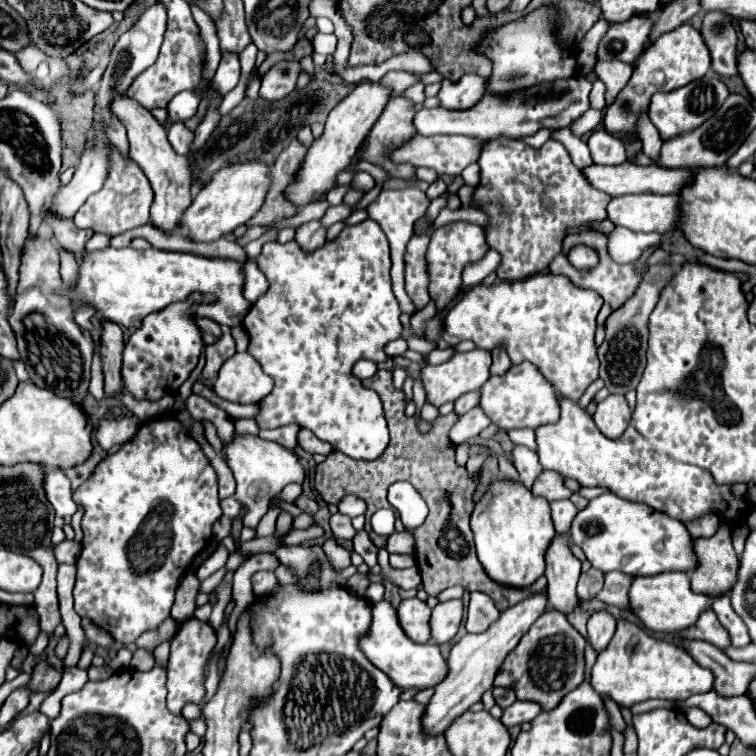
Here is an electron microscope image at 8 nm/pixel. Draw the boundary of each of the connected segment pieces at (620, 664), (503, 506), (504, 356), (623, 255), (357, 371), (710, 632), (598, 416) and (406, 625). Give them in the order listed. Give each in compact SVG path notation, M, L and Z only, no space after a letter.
M628 619L618 621L612 641L604 651L600 651L590 673L592 689L598 695L610 697L618 707L632 707L648 699L684 701L690 695L710 691L712 681L712 673L694 663L694 659L684 649L650 635L640 625Z
M494 479L472 511L472 531L480 563L490 579L500 585L528 587L544 575L544 551L556 535L550 503L532 495L528 487L512 479Z
M496 347L496 349L492 349L490 353L492 353L492 359L494 359L494 363L492 363L492 367L490 367L490 373L492 373L492 375L504 375L504 371L508 371L508 367L512 365L506 349L504 349L504 347Z
M616 227L608 237L608 253L616 263L634 263L640 259L642 251L650 245L660 243L660 235L636 233L626 227Z
M360 361L360 363L356 363L356 367L354 367L354 375L356 375L358 379L370 379L372 373L376 373L376 371L378 371L378 365L372 363L372 361Z
M712 609L704 611L704 615L700 615L700 619L696 621L696 627L690 627L690 631L682 631L680 635L686 639L694 639L694 637L704 639L704 641L708 641L720 649L728 649L732 645L728 631L720 625L720 621L716 619Z
M608 395L604 401L598 403L598 409L594 413L594 423L606 437L616 439L628 427L630 417L632 411L622 395Z
M404 599L398 609L398 623L404 629L404 633L416 641L416 643L426 643L430 641L430 627L428 627L428 619L432 609L422 603L420 599Z

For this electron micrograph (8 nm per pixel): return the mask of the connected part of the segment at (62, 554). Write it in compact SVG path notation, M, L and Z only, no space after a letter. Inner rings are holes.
M64 539L58 545L54 545L54 557L60 565L62 563L76 563L78 555L80 555L80 543L74 539Z

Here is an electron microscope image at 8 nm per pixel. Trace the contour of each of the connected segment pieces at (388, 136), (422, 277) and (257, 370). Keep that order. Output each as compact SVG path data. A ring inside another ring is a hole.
M396 97L386 103L382 115L374 123L370 137L368 137L368 147L360 155L360 159L366 159L370 163L382 165L392 177L404 177L410 179L414 177L414 167L412 165L394 165L388 163L386 153L392 151L394 145L400 145L408 141L408 137L416 135L416 129L412 127L412 101L406 97Z
M425 216L418 219L414 226L414 233L406 245L404 255L404 277L406 277L406 293L416 305L416 309L424 309L430 301L428 297L428 277L426 277L426 263L424 253L429 244L427 231L432 228Z
M234 353L226 359L212 385L218 397L236 403L258 403L272 387L272 379L250 353Z

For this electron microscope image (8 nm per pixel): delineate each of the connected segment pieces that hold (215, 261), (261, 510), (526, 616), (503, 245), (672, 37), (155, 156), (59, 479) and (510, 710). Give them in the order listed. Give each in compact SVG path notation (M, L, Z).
M132 247L126 249L104 249L104 251L92 251L86 253L80 261L80 277L78 277L78 285L70 295L72 303L74 301L86 301L90 305L94 305L94 309L104 317L110 319L118 325L124 325L128 329L138 329L140 321L154 313L154 311L162 311L166 309L170 303L176 301L186 301L188 295L192 293L202 293L202 295L212 295L214 301L210 303L196 303L190 311L190 315L196 317L208 317L212 321L216 321L218 325L226 325L232 327L234 323L240 323L246 313L250 311L250 301L244 297L242 287L244 287L244 265L246 261L236 261L236 259L224 259L224 257L204 257L204 255L196 255L196 253L176 253L176 251L162 251L162 249L146 249L146 251L136 251Z
M234 435L234 441L230 445L224 445L226 449L226 463L232 469L236 481L236 493L228 499L220 501L223 515L232 520L241 512L242 508L247 508L244 515L244 526L256 529L262 515L268 511L272 495L280 493L288 483L298 483L302 485L306 479L306 471L300 465L298 457L294 451L288 451L280 447L278 443L264 441L254 435Z
M536 593L528 599L524 599L522 603L510 607L510 611L504 611L500 615L500 619L496 623L492 623L492 627L488 631L478 633L478 635L464 635L452 647L450 657L448 657L450 671L448 671L446 679L436 685L434 695L422 715L422 727L428 735L440 735L448 727L448 723L452 723L452 719L456 719L470 705L480 701L482 693L492 687L494 675L500 669L500 663L504 661L508 651L512 651L516 647L516 643L528 631L528 627L546 611L546 603L548 603L546 595Z
M508 137L488 139L480 151L480 185L474 191L474 207L480 207L490 215L490 225L486 227L488 245L502 255L502 263L496 269L496 275L504 281L526 279L528 275L548 271L550 259L560 253L564 231L568 227L586 225L592 221L606 219L606 205L610 203L610 195L604 191L594 189L584 173L572 163L566 147L556 141L548 139L540 151L532 147L524 147L524 143Z
M680 25L656 39L634 63L634 71L626 87L616 95L614 103L610 103L604 111L602 125L610 135L620 135L624 143L638 141L638 117L648 111L650 99L654 93L668 93L678 87L684 87L700 77L704 77L710 69L708 47L704 47L702 35L692 25Z
M126 95L120 99L114 99L112 111L118 115L118 119L122 121L122 125L128 131L130 159L140 165L140 169L144 171L144 175L148 177L148 181L152 185L154 203L150 207L150 221L164 231L176 229L176 223L180 221L180 211L184 211L184 207L188 207L188 203L192 203L192 177L190 177L186 157L178 155L172 149L172 145L168 143L168 137L166 137L166 129L158 123L158 119L154 119L150 115L148 109L140 107L140 103L136 103L134 99L130 99Z
M56 469L44 471L44 491L48 501L52 503L56 515L60 517L72 517L76 513L76 503L72 501L72 489L70 479Z
M516 701L510 707L504 709L502 713L502 725L506 729L514 727L514 725L522 725L526 721L532 721L536 715L540 713L540 705L538 703L526 703L526 701Z

